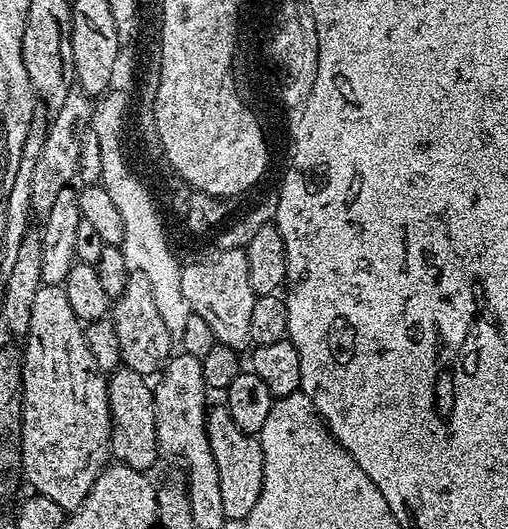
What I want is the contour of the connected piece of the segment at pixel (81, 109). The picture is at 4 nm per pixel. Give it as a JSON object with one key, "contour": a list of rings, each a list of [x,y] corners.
{"contour":[[[71,94],[64,106],[60,106],[53,113],[54,120],[52,116],[44,138],[44,150],[40,150],[40,162],[36,162],[36,170],[32,174],[30,211],[35,217],[45,218],[48,210],[52,210],[52,205],[56,202],[56,194],[71,187],[72,181],[77,177],[80,146],[84,135],[83,129],[81,130],[82,123],[85,125],[91,119],[91,111],[91,101],[85,95]]]}

